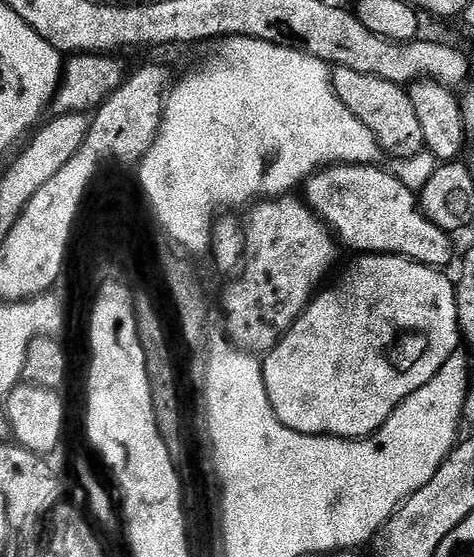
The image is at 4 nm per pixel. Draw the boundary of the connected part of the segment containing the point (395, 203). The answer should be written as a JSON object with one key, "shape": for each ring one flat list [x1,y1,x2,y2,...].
{"shape":[[333,164,319,169,314,176,305,181,307,196,305,202,315,215,331,229,336,241,347,248,352,248,355,254,382,254,384,256,403,256,406,260,416,260,430,268,440,270,450,269,456,259,451,249,452,237,433,226,429,218,419,209,416,193,403,185,402,179,394,171,386,172,375,164]]}

